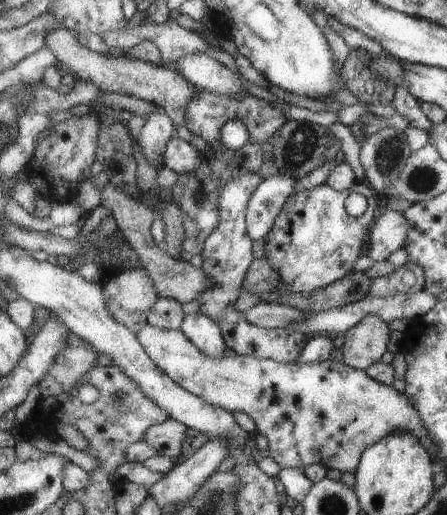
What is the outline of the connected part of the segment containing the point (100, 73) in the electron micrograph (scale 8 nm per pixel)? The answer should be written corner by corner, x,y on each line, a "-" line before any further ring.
64,26
49,33
47,37
47,46
57,53
60,66
63,66
64,70
74,72
79,80
95,83
100,87
101,92
124,93
156,104
164,110
165,114
173,116
175,126
183,122
188,105
196,99
197,93
201,93
201,89
193,81
190,81
183,73
177,73
176,70
160,67
141,59
130,58
126,55
113,57
110,54
92,51
79,43
78,36
79,32

